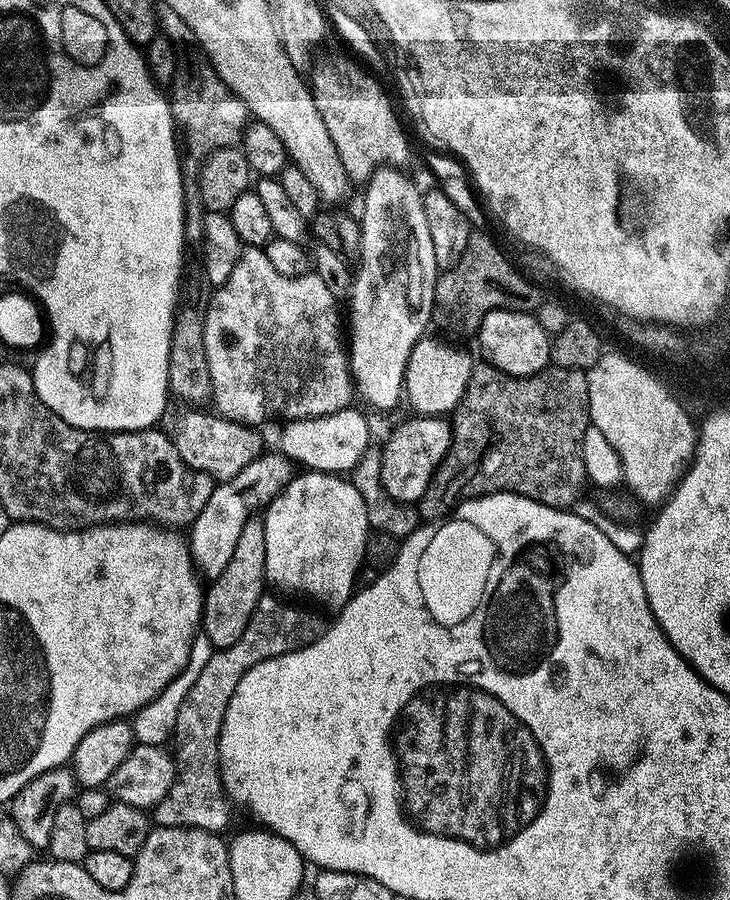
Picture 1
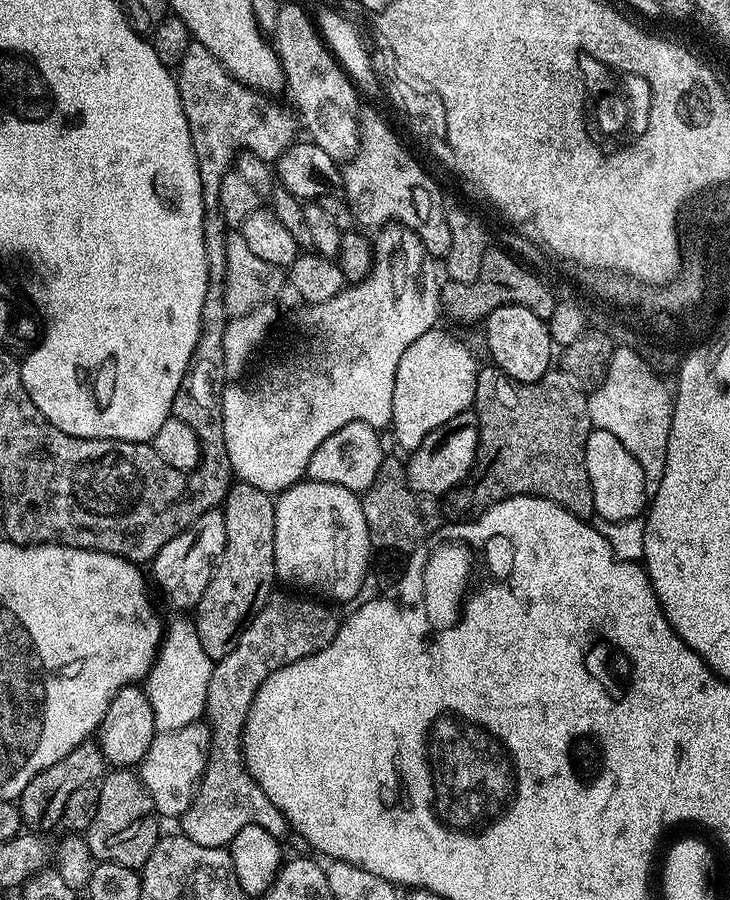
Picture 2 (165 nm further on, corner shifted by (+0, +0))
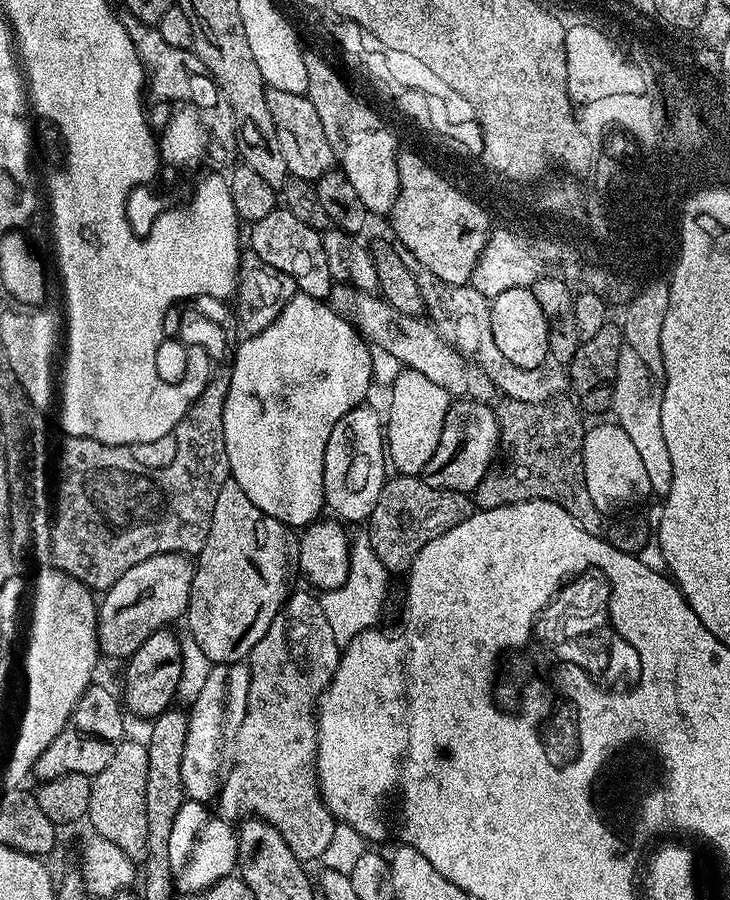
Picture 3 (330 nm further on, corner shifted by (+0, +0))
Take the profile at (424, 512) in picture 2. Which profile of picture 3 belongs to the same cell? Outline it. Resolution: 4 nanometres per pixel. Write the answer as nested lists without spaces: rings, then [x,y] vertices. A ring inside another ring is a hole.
[[[392,474],[385,479],[378,502],[374,502],[374,510],[367,518],[366,535],[385,570],[390,574],[404,574],[411,569],[426,542],[434,542],[434,538],[458,526],[473,511],[474,500],[469,493],[430,486],[419,475]]]

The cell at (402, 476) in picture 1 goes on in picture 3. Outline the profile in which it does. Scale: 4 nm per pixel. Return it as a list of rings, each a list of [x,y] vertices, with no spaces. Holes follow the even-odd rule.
[[[456,398],[451,401],[437,449],[426,464],[422,479],[442,490],[475,493],[478,482],[488,472],[500,446],[500,427],[491,403],[483,400]]]

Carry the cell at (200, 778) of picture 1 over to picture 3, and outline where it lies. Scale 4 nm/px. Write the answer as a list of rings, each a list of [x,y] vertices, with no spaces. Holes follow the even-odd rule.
[[[293,591],[278,610],[270,630],[262,634],[258,646],[254,646],[250,657],[250,698],[246,702],[246,718],[234,738],[230,753],[231,764],[225,775],[220,794],[214,801],[215,811],[229,822],[240,822],[256,817],[278,829],[286,838],[286,846],[302,862],[319,861],[330,843],[338,823],[332,811],[324,805],[320,796],[320,781],[316,778],[316,751],[318,730],[316,717],[318,701],[334,678],[340,665],[342,645],[334,638],[330,622],[322,610],[319,599],[311,591]]]

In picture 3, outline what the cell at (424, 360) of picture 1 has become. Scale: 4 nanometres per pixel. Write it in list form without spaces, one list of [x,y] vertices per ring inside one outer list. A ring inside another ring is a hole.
[[[403,369],[390,387],[388,416],[384,420],[385,445],[389,463],[399,475],[417,476],[423,473],[426,464],[437,449],[442,426],[452,397],[444,387],[430,381],[424,374],[412,369]]]

